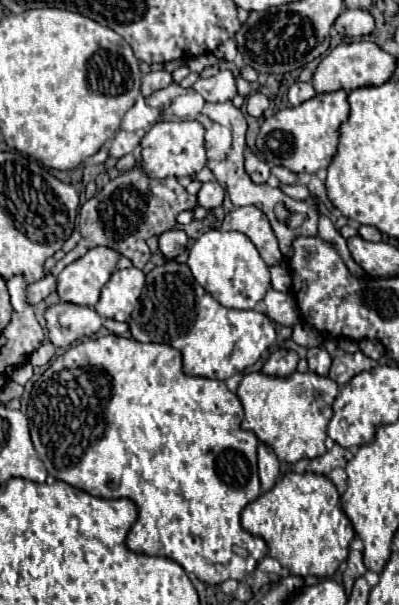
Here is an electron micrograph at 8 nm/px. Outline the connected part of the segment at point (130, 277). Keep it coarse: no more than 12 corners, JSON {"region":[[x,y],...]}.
{"region":[[139,268],[115,270],[95,312],[127,322],[145,286]]}

